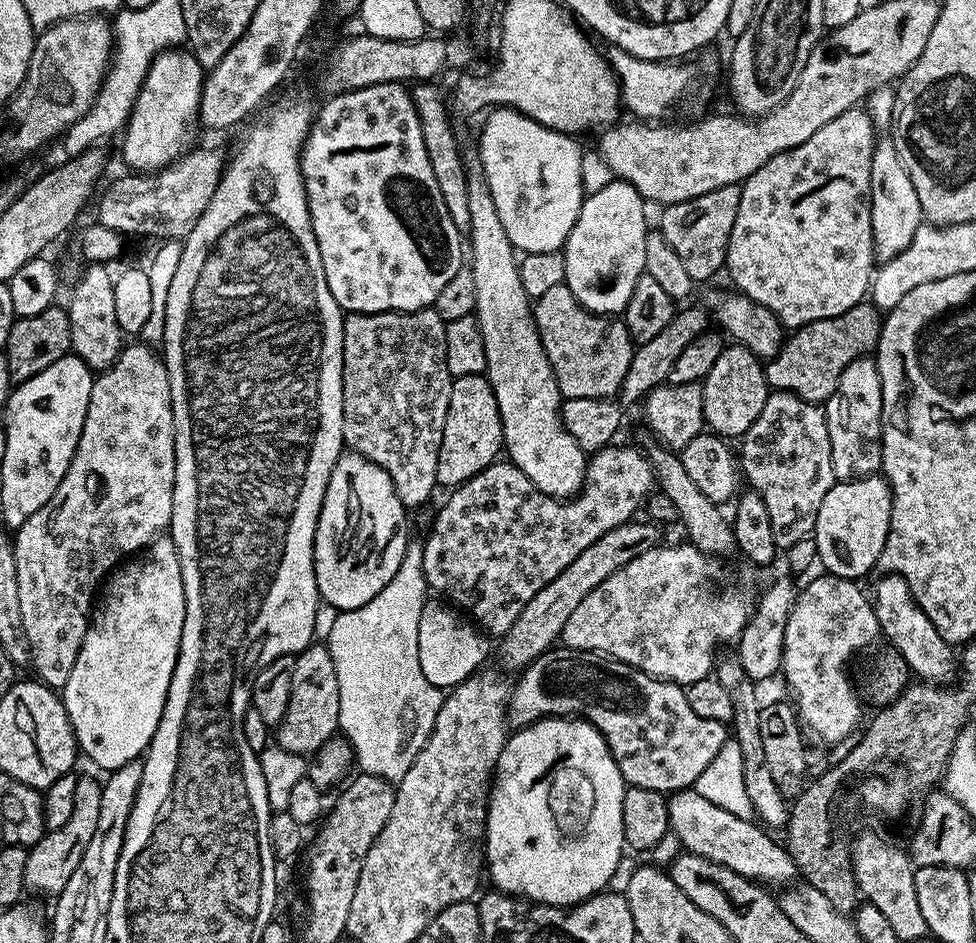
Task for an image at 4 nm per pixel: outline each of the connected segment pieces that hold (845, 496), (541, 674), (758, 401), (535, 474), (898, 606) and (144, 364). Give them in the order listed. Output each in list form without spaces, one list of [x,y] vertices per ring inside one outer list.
[[[883,475],[862,476],[859,480],[845,480],[833,484],[822,498],[814,537],[819,563],[825,564],[833,576],[859,581],[873,567],[879,565],[886,546],[892,513],[892,487]]]
[[[556,646],[542,653],[532,664],[529,664],[527,668],[523,669],[523,671],[519,673],[518,679],[520,679],[520,681],[518,681],[517,684],[515,681],[514,687],[511,689],[507,707],[508,723],[513,729],[523,728],[526,724],[533,724],[535,720],[542,720],[545,716],[570,716],[582,720],[589,720],[589,722],[604,735],[604,741],[607,742],[608,749],[612,751],[614,762],[622,774],[625,785],[628,786],[645,787],[646,790],[654,790],[663,794],[691,789],[696,783],[698,774],[702,774],[702,770],[706,770],[706,766],[710,766],[710,761],[713,760],[714,754],[718,754],[718,750],[722,750],[724,743],[730,739],[729,729],[728,732],[724,729],[727,728],[725,721],[698,718],[698,714],[694,714],[694,710],[690,710],[690,702],[686,702],[686,694],[681,685],[671,684],[668,680],[659,680],[657,676],[646,674],[626,662],[616,660],[613,656],[604,656],[600,652],[583,652],[582,650]]]
[[[735,342],[729,343],[722,354],[718,354],[718,362],[714,362],[710,374],[706,374],[702,387],[704,423],[716,435],[725,438],[742,438],[746,430],[758,422],[758,414],[762,414],[762,406],[766,406],[766,398],[770,395],[761,357]]]
[[[465,147],[462,155],[468,172],[470,198],[470,238],[466,244],[470,249],[476,291],[474,315],[486,346],[486,375],[492,383],[498,414],[502,418],[503,451],[506,456],[508,452],[510,463],[522,470],[538,490],[548,496],[572,498],[584,487],[586,454],[578,442],[570,438],[564,419],[560,417],[562,397],[558,382],[540,341],[532,317],[532,304],[526,290],[522,290],[518,252],[510,238],[506,238],[502,218],[498,218],[479,151],[475,147]]]
[[[891,574],[881,575],[876,589],[870,592],[872,609],[880,623],[880,636],[888,639],[891,651],[900,656],[908,667],[909,673],[917,681],[926,684],[938,684],[941,686],[952,686],[958,680],[958,656],[954,653],[953,645],[947,644],[938,634],[934,622],[926,618],[922,606],[912,597],[912,591],[901,576]]]
[[[143,342],[135,343],[129,343],[121,348],[119,358],[93,379],[90,390],[90,406],[86,410],[86,422],[82,426],[82,434],[78,438],[78,446],[74,450],[74,458],[70,462],[70,470],[66,470],[66,478],[62,478],[58,490],[54,490],[54,498],[50,498],[50,502],[46,502],[46,506],[42,506],[42,510],[38,510],[38,514],[26,518],[24,525],[15,529],[14,532],[19,605],[22,606],[22,624],[25,626],[26,640],[29,643],[30,668],[33,668],[37,672],[33,673],[53,690],[62,690],[66,686],[66,678],[70,678],[70,670],[74,670],[74,662],[78,658],[78,650],[86,638],[90,613],[94,608],[92,591],[96,587],[96,591],[101,587],[102,581],[109,575],[110,570],[115,569],[125,558],[147,548],[172,522],[174,474],[176,473],[176,427],[172,413],[168,368],[157,353],[156,356],[152,353],[155,351],[149,345]]]

